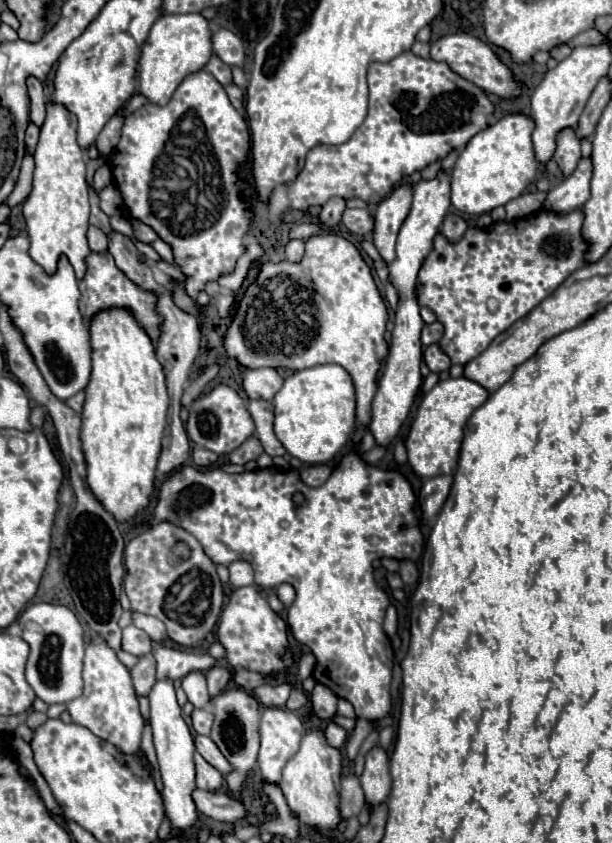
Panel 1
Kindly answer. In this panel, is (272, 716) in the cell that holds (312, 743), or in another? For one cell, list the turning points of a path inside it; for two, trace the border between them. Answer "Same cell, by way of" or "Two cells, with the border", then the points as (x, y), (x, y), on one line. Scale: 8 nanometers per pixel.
Two cells, with the border (280, 784), (284, 766), (299, 751), (305, 729)

